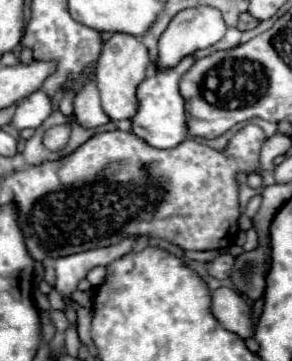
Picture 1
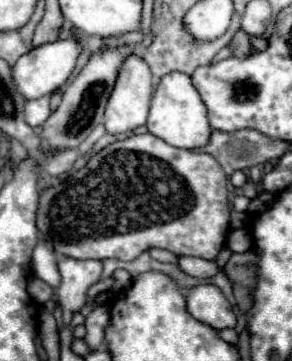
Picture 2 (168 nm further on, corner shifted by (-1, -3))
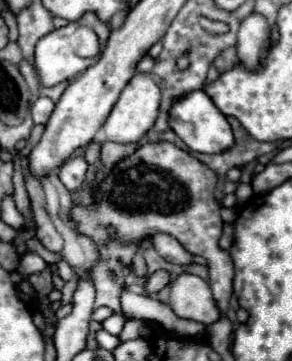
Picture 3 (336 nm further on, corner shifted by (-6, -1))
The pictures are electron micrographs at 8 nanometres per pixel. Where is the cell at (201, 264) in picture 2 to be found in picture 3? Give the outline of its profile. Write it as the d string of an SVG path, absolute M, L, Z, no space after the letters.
M162 232L152 234L152 236L148 236L148 238L152 240L154 250L156 250L164 260L174 262L174 264L190 264L190 262L192 262L192 254L190 254L176 238L172 238L172 236L168 236L168 234L162 234Z

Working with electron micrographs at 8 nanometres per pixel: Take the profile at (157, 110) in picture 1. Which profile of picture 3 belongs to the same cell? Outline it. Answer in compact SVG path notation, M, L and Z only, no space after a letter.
M204 90L192 92L192 94L180 98L178 102L174 102L174 106L170 108L170 128L194 152L220 154L228 148L232 148L232 142L234 142L234 134L232 134L232 128L228 124L226 116L220 114L220 110L214 106L214 102L208 98L208 94Z

